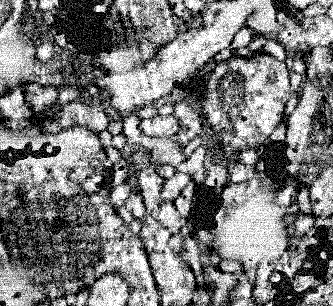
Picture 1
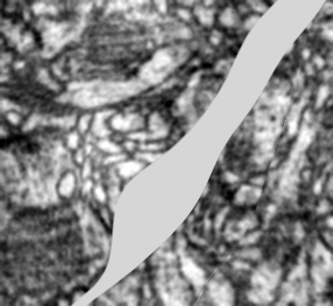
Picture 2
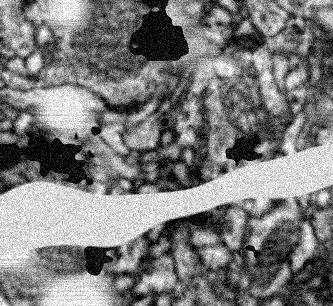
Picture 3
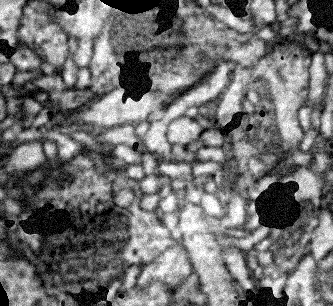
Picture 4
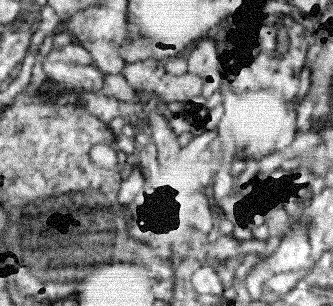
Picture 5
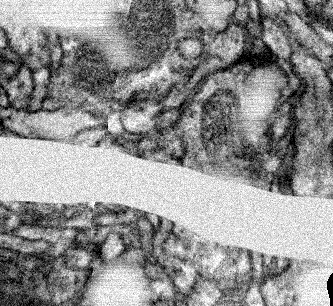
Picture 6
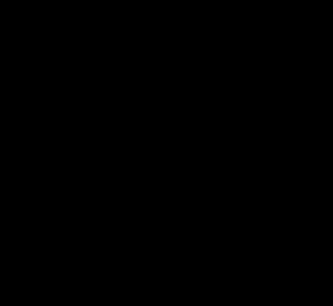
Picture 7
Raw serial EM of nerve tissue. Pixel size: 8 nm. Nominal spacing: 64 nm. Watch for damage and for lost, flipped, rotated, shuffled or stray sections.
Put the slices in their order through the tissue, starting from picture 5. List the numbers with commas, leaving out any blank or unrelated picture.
5, 1, 2, 4, 3, 6

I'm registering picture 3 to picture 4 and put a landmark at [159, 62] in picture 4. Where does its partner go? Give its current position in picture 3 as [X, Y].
[124, 61]

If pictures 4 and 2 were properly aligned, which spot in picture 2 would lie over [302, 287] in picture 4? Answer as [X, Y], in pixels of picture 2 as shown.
[295, 301]

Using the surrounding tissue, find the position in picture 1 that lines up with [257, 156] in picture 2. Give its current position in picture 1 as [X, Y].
[253, 136]

